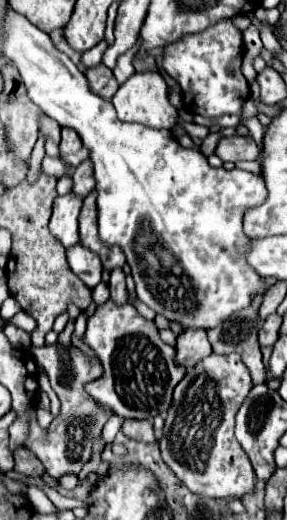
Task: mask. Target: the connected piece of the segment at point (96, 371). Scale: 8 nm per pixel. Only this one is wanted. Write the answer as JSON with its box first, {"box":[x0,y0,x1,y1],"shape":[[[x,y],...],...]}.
{"box":[27,343,115,479],"shape":[[[53,343],[41,349],[31,347],[31,355],[47,371],[51,379],[51,387],[61,401],[61,409],[59,409],[59,415],[51,421],[47,429],[39,427],[36,416],[34,416],[36,413],[33,412],[32,416],[31,411],[27,449],[31,449],[41,459],[47,473],[55,479],[67,473],[79,473],[81,467],[93,455],[93,441],[99,439],[101,429],[107,423],[107,419],[115,415],[113,411],[107,411],[107,407],[99,407],[99,403],[95,403],[95,399],[91,399],[91,395],[87,395],[85,391],[87,383],[103,375],[103,367],[97,357],[83,353],[77,345],[65,347],[61,343]]]}

